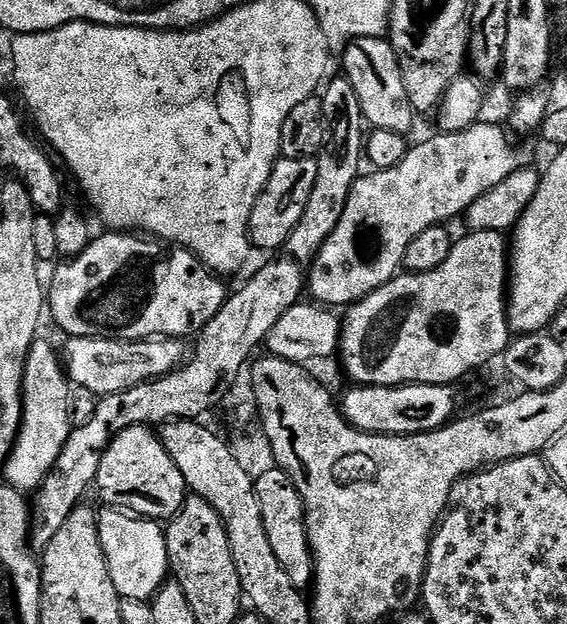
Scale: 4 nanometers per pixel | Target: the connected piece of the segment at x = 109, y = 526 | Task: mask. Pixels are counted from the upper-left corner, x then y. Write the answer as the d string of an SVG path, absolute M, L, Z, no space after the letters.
M106 507L104 511L97 517L99 542L103 546L107 570L111 574L111 582L115 582L115 590L121 595L122 600L152 601L154 594L165 585L165 581L171 576L164 527L158 521L146 520L124 510Z

